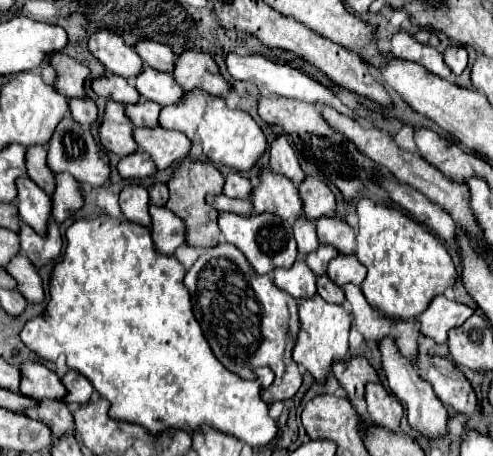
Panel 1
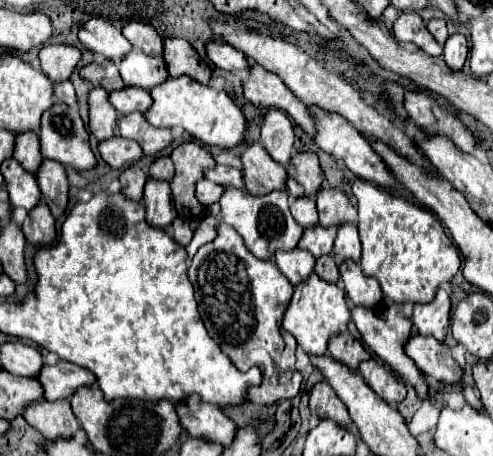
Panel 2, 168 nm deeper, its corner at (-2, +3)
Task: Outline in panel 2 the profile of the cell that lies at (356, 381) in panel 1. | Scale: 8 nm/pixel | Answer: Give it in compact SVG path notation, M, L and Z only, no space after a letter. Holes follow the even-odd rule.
M342 330L338 336L332 336L332 340L328 342L328 354L352 370L356 370L362 360L370 358L370 354L362 346L362 342L358 342L354 336L350 336L348 330Z

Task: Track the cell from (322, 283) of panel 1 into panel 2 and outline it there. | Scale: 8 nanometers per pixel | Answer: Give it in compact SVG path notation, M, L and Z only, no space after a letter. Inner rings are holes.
M324 254L324 256L320 256L320 258L316 258L316 266L314 266L314 272L322 278L322 280L326 280L326 282L336 282L338 280L338 266L336 266L336 262L334 262L334 258L332 256L328 256L328 254Z

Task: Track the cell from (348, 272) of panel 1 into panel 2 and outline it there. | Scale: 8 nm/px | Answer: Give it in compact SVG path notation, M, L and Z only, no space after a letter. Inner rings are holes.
M356 222L340 224L338 236L334 240L334 250L336 250L338 264L340 264L340 260L346 260L346 258L352 258L356 262L360 260L360 238L358 238Z

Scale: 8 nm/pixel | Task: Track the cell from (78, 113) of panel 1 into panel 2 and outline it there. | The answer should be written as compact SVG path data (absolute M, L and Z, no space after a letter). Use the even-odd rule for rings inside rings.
M62 80L54 86L54 96L58 102L64 102L68 106L76 106L76 94L74 94L74 86L70 80Z

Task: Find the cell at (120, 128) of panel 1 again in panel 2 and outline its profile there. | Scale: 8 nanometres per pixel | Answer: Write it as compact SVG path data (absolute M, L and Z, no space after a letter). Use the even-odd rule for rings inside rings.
M100 86L92 88L88 94L88 114L90 114L90 132L102 142L116 134L118 112L108 104L108 92Z

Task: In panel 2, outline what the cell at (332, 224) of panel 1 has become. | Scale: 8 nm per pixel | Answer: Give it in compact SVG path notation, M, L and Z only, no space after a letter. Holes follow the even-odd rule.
M330 186L320 188L316 204L322 226L340 226L344 222L356 220L356 208L340 188L330 188Z

